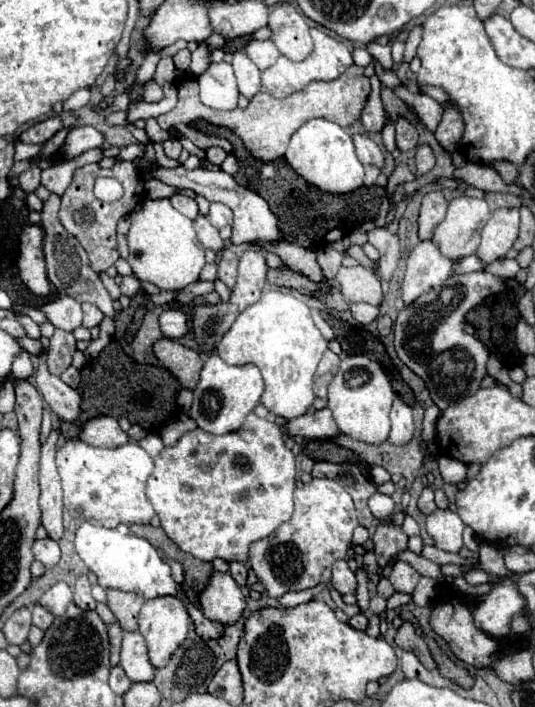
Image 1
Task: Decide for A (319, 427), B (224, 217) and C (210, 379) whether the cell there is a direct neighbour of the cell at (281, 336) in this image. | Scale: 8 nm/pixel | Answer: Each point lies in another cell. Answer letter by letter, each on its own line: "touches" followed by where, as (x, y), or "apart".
A: touches (299, 415)
B: apart
C: touches (243, 364)

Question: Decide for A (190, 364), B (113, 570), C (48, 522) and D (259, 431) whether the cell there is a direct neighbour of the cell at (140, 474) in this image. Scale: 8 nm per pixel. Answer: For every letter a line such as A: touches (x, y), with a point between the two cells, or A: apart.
A: apart
B: touches (108, 527)
C: touches (55, 460)
D: touches (146, 485)

